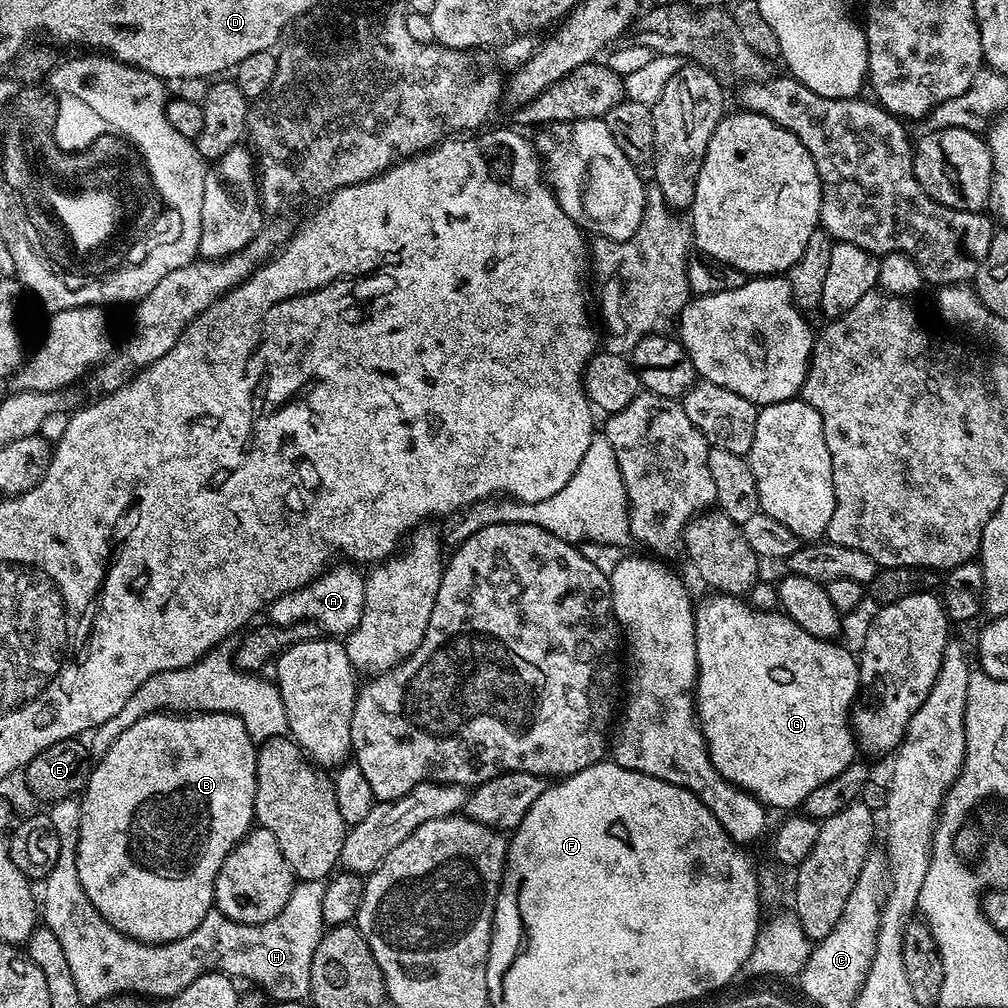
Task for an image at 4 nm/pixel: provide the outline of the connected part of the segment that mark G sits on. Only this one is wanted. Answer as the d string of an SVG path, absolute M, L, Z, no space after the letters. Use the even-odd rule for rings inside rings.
M775 610L769 611L768 616L760 616L760 652L756 652L756 656L748 656L748 664L744 664L744 660L740 660L740 664L736 664L736 668L732 668L732 660L728 660L728 668L724 668L724 664L720 664L720 668L716 668L716 660L704 660L704 672L696 672L696 690L694 693L696 718L700 722L704 741L708 744L708 753L712 759L712 765L718 770L718 774L722 774L722 778L726 778L731 784L742 789L743 792L755 796L761 804L769 809L788 808L784 810L796 810L803 805L806 794L818 790L818 786L830 782L830 778L842 774L842 770L846 770L846 766L854 763L855 756L852 755L857 755L858 748L854 743L850 717L860 691L860 666L853 653L851 656L840 645L840 642L819 640L817 636L806 634L806 630L802 630L802 626L798 626L790 617ZM764 624L768 624L768 632L772 632L772 640L768 640L768 644L764 644Z

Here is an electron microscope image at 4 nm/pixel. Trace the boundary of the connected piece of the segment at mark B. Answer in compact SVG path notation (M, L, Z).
M213 710L203 714L153 714L134 722L134 726L127 728L116 739L114 746L110 746L110 750L95 761L80 800L82 822L76 851L76 869L82 890L86 890L86 898L90 898L98 914L102 914L102 918L106 918L114 930L147 944L169 944L178 938L186 938L186 934L190 934L190 930L197 928L202 918L213 911L218 870L222 862L226 862L228 853L248 835L254 824L257 749L252 733L246 730L240 717L228 712Z

